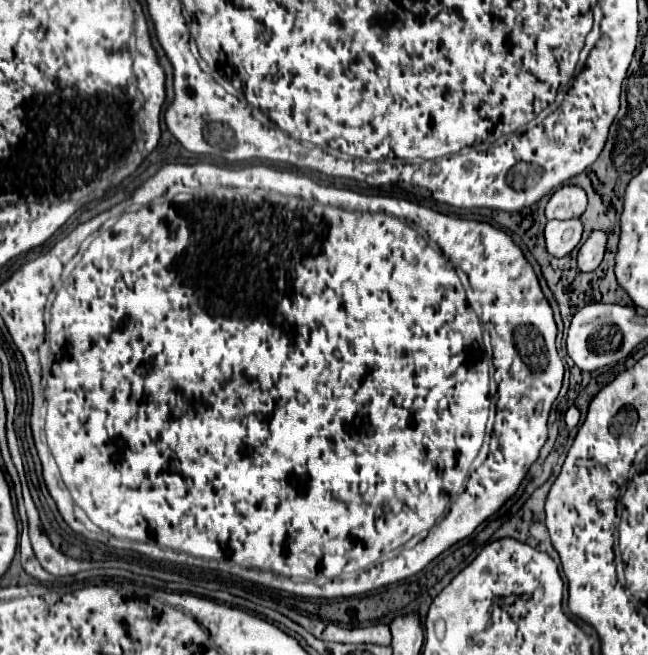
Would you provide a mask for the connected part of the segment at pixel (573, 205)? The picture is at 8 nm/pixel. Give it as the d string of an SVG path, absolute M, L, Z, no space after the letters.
M563 185L551 195L545 207L545 217L547 219L575 219L583 215L585 207L587 207L585 191L575 185Z

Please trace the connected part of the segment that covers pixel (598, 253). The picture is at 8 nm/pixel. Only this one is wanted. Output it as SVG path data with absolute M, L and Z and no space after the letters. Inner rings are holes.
M593 231L591 237L583 243L577 255L577 267L583 273L591 273L599 267L605 255L605 243L607 243L607 233L603 231Z

